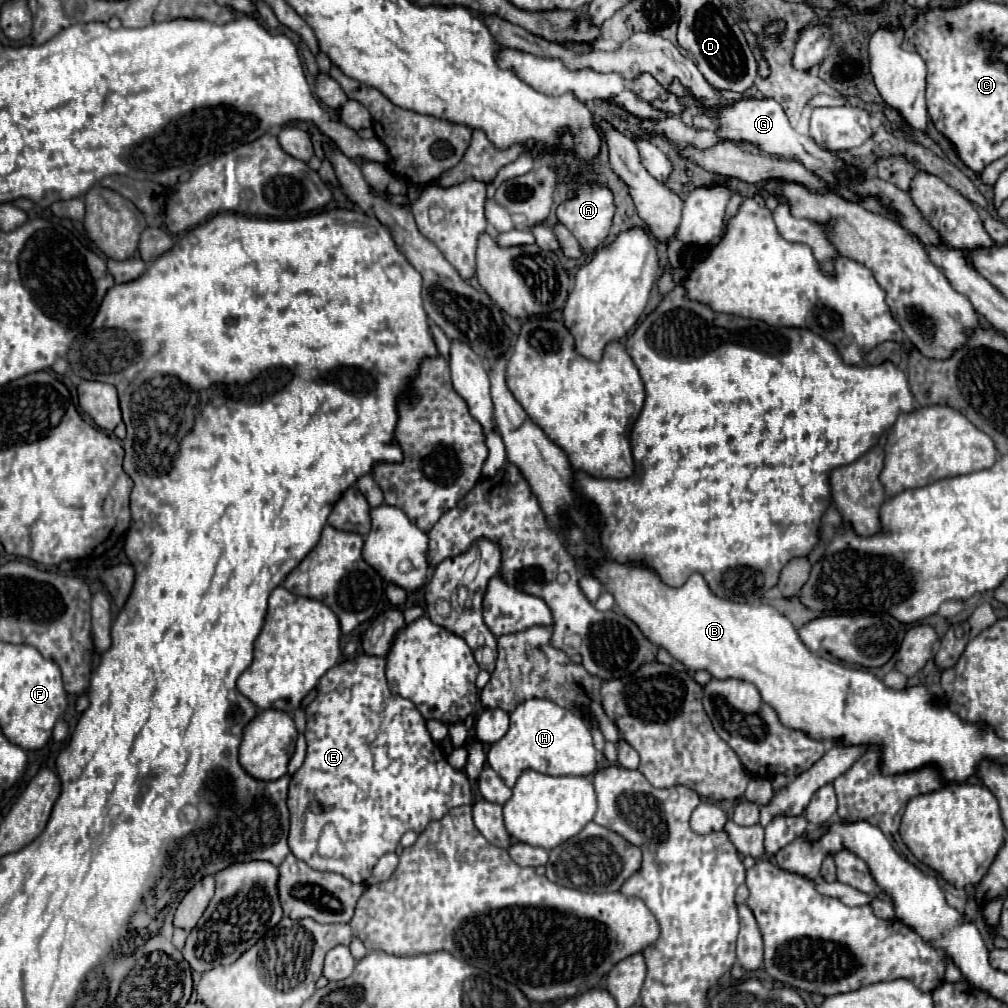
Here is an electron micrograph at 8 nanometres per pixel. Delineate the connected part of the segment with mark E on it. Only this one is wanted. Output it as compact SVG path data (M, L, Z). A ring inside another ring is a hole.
M361 654L353 660L347 660L343 664L337 664L333 668L329 668L319 682L319 692L317 698L307 704L305 708L307 714L307 730L305 730L305 738L307 738L307 756L303 766L291 776L291 784L289 784L289 812L291 812L291 830L289 830L289 848L291 852L303 860L307 866L319 870L319 872L337 872L341 876L345 876L351 882L365 882L371 876L373 866L377 864L377 860L389 852L395 852L401 836L409 830L421 834L423 828L427 828L427 824L431 820L439 820L443 818L451 808L455 806L463 806L463 804L471 804L473 796L471 796L471 786L467 776L461 770L455 770L445 754L439 750L439 746L433 742L427 726L425 726L425 718L421 716L421 712L415 708L415 704L399 694L391 694L387 680L385 680L385 658L379 656L369 656L369 654Z

